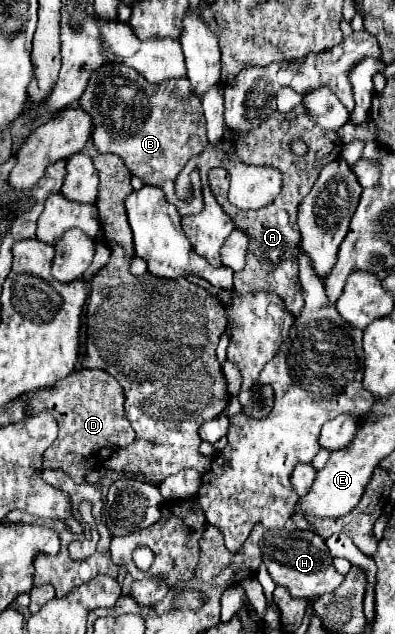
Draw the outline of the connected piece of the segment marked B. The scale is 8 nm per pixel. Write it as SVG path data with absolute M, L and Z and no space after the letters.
M105 63L91 75L79 105L91 115L91 139L99 153L119 155L131 175L137 175L147 185L161 187L167 195L167 201L177 207L181 217L201 213L203 199L193 197L189 203L185 203L175 195L175 179L179 171L209 143L201 99L191 95L187 77L149 83L141 73L127 65Z

